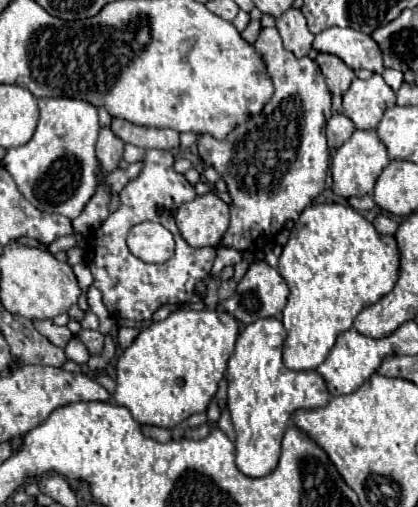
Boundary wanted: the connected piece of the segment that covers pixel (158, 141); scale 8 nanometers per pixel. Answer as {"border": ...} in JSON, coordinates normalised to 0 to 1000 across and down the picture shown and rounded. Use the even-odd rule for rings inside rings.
{"border":[[[294,235],[266,239],[270,262],[289,270],[294,282],[313,282],[337,294],[423,294],[428,290],[428,262],[414,254],[361,254],[361,250],[333,250]]]}

